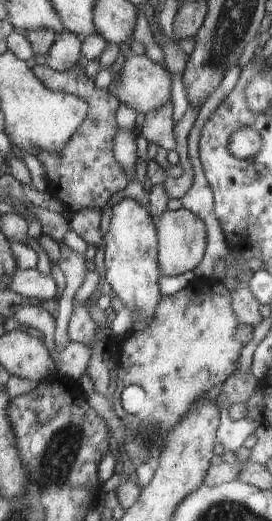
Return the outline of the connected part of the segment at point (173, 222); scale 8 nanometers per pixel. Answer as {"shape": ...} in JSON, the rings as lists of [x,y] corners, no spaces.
{"shape":[[[189,209],[165,211],[158,218],[159,261],[161,274],[166,277],[182,275],[192,271],[201,262],[205,254],[206,228],[203,221]]]}

